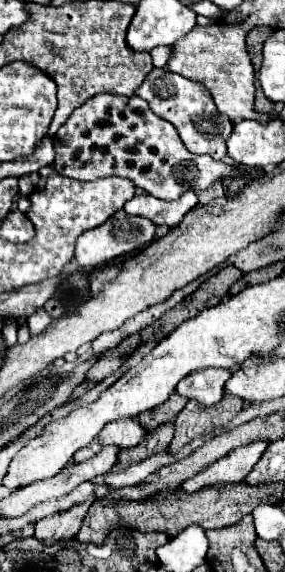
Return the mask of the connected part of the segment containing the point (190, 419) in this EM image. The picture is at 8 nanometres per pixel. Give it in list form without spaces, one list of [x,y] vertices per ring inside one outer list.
[[[224,395],[218,405],[200,407],[196,401],[188,401],[180,415],[174,419],[174,439],[168,447],[170,455],[176,455],[184,445],[198,439],[204,433],[222,431],[242,409],[242,399]]]

